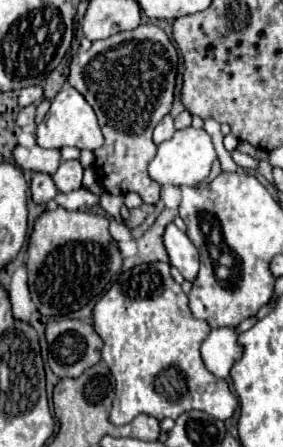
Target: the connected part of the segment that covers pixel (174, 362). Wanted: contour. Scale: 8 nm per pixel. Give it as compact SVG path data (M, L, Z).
M152 262L122 272L96 302L92 320L94 330L104 340L102 360L116 378L112 424L124 426L138 414L174 420L180 412L194 408L218 420L228 420L238 408L230 384L210 374L200 358L200 344L210 334L210 326L192 316L188 296L170 276L170 264Z

